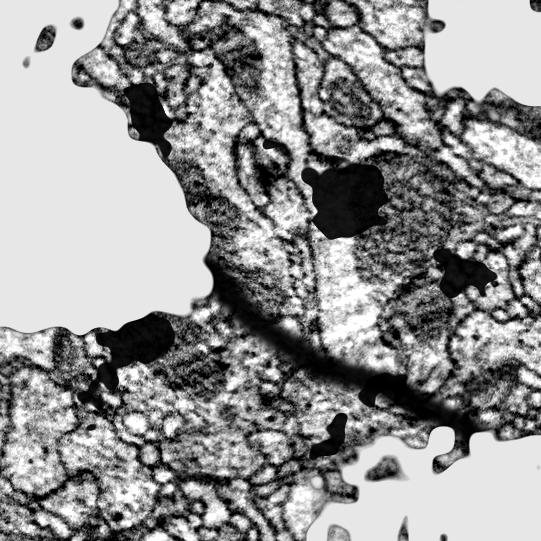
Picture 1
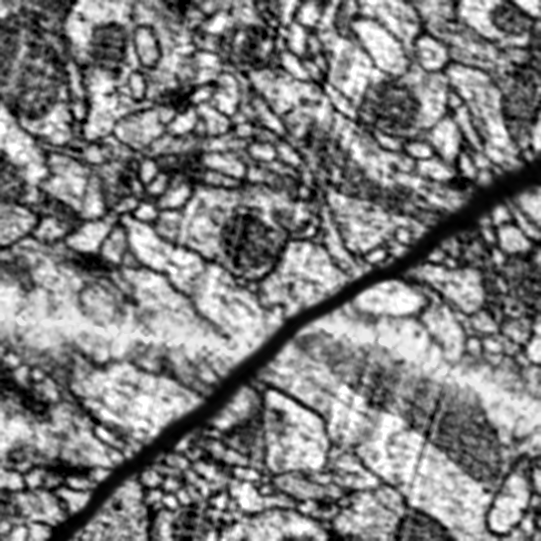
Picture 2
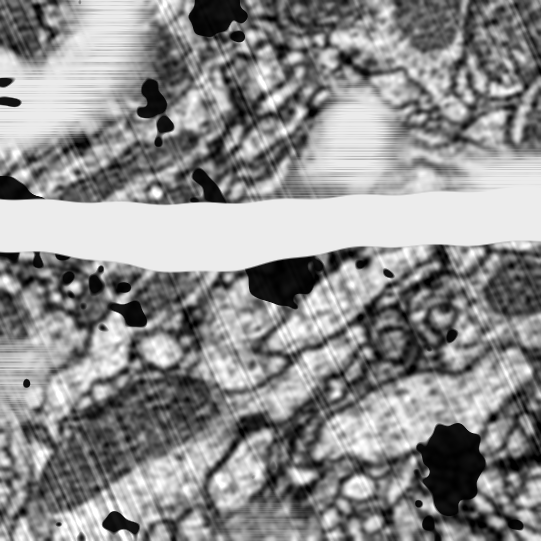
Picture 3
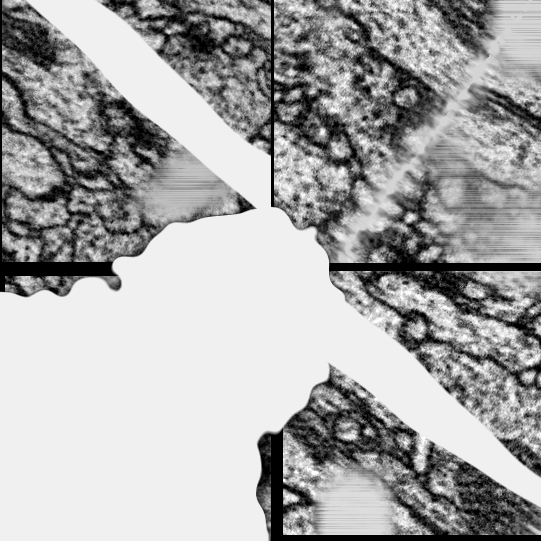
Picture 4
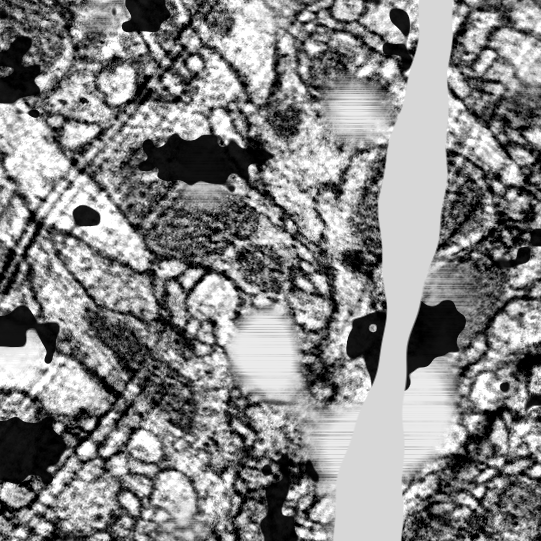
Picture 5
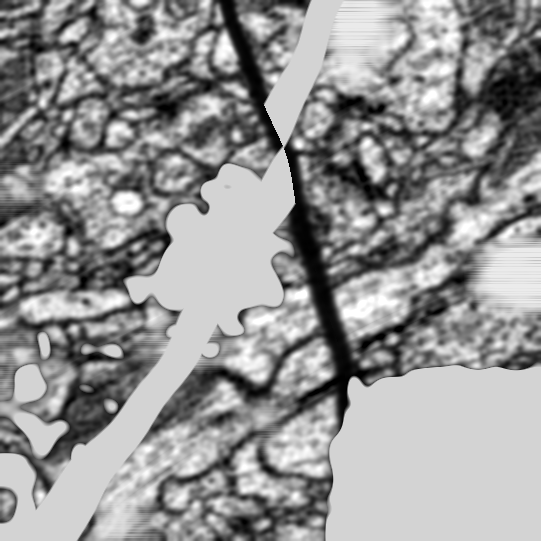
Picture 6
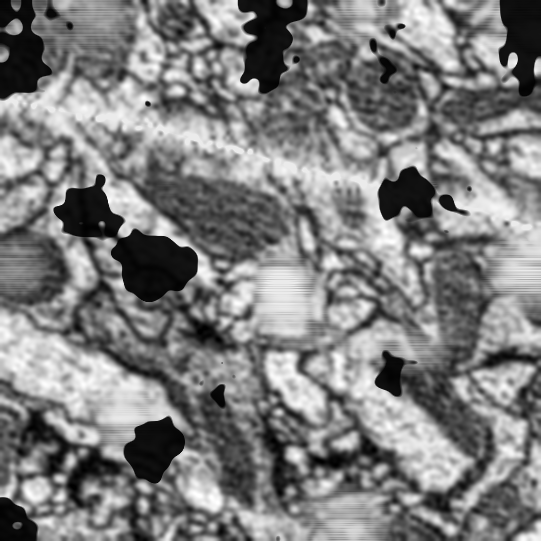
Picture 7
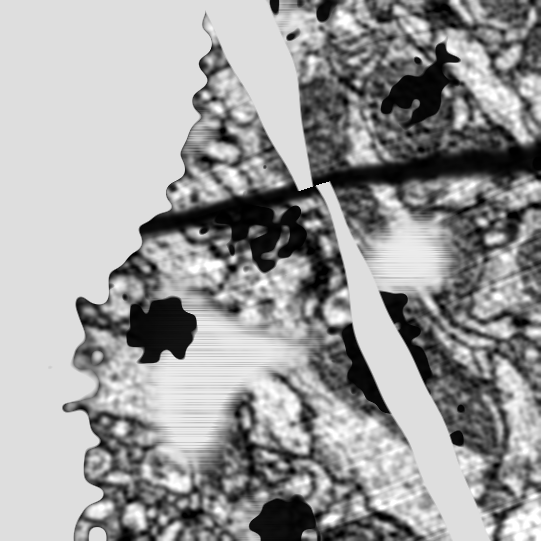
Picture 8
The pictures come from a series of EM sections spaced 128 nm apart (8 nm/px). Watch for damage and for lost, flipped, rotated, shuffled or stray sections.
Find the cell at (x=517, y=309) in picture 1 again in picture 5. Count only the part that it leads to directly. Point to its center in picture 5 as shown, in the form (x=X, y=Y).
(x=535, y=291)

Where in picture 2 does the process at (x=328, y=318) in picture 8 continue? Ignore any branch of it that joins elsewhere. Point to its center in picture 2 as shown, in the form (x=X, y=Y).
(x=376, y=296)

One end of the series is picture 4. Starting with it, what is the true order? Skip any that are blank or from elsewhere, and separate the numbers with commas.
4, 6, 2, 3, 8, 7, 5, 1

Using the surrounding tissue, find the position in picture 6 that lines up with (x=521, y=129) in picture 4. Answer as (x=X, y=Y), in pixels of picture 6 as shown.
(x=327, y=405)

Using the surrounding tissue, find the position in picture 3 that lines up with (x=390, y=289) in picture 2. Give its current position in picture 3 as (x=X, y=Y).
(x=125, y=342)

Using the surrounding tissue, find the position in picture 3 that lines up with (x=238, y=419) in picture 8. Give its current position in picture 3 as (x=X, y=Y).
(x=283, y=456)

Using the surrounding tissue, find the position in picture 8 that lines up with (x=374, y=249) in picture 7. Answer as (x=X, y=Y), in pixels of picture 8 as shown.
(x=367, y=220)

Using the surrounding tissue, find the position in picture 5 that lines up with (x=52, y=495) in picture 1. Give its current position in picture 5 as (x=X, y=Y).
(x=17, y=508)

